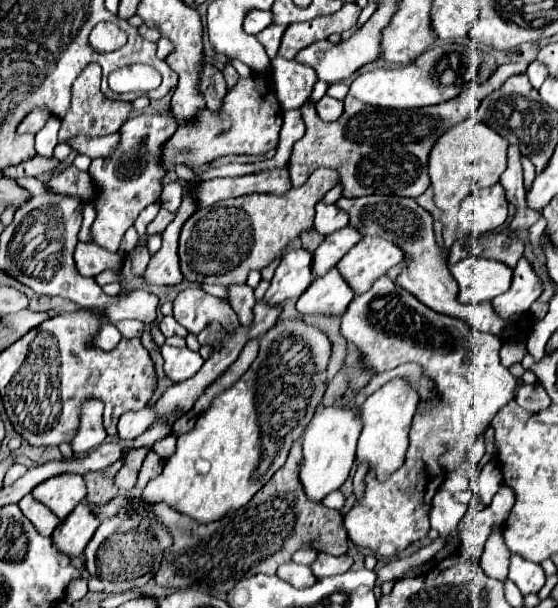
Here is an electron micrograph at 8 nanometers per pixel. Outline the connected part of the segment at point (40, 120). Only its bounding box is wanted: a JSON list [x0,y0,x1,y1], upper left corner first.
[18,108,50,134]

